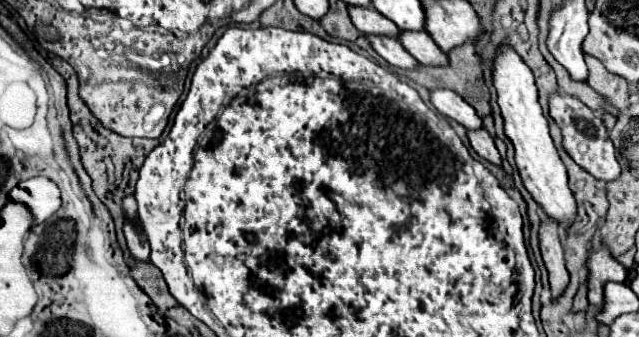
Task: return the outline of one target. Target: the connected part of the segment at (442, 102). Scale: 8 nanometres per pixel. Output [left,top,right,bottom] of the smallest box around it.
[431,89,483,131]

